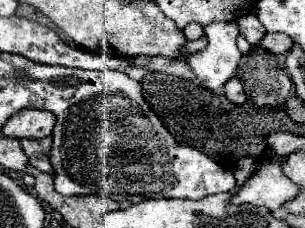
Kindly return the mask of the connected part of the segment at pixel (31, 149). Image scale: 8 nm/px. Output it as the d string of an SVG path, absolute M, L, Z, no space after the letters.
M42 138L42 140L20 140L22 142L22 150L28 156L28 162L42 170L52 174L52 164L48 160L50 156L50 146L52 146L52 138Z

